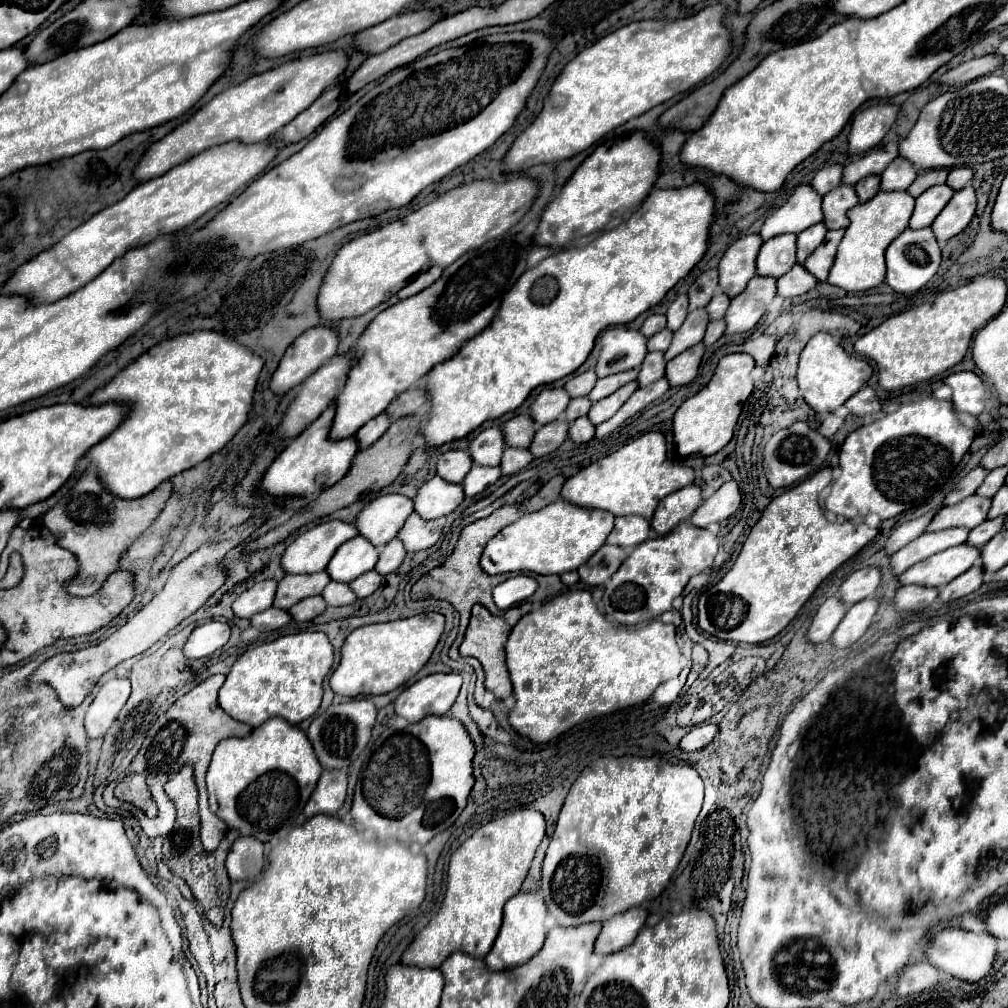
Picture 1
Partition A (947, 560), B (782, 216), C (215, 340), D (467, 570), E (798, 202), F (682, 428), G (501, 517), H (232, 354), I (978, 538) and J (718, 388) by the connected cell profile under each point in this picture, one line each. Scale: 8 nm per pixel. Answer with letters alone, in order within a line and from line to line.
A
B E
C H
D G
F J
I

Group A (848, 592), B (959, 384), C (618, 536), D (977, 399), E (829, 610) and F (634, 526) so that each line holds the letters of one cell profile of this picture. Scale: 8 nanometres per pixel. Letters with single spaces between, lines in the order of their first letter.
A
B D
C F
E

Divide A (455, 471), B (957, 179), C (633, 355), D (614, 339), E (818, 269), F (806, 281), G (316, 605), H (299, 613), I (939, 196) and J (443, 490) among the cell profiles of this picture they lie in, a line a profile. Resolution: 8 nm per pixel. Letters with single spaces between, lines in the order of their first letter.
A
B
C D
E
F
G H
I
J

